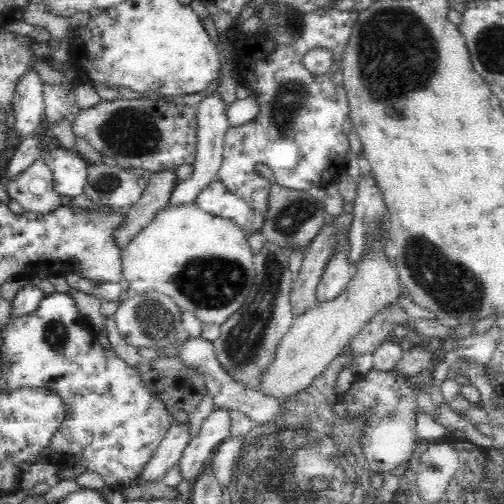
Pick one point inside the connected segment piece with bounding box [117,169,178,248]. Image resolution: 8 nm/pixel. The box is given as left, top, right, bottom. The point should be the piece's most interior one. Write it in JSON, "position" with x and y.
{"position":[157,192]}

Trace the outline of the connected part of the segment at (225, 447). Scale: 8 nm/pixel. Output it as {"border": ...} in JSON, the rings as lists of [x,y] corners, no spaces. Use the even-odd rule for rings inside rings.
{"border":[[[226,438],[218,446],[207,466],[214,480],[217,480],[220,489],[226,488],[232,482],[233,471],[236,468],[236,460],[242,450],[244,440],[242,438]]]}

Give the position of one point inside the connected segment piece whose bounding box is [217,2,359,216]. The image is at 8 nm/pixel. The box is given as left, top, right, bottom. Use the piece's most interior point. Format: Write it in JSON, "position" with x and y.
{"position":[298,134]}

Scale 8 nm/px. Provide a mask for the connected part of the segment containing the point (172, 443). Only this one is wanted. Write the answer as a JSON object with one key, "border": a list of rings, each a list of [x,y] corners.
{"border":[[[190,420],[186,424],[177,424],[175,422],[167,430],[164,440],[160,442],[156,454],[152,456],[147,468],[144,468],[144,472],[140,474],[140,480],[134,482],[131,486],[161,480],[160,477],[166,472],[166,469],[180,460],[184,448],[188,446],[188,442],[192,438],[190,432],[192,432]]]}

